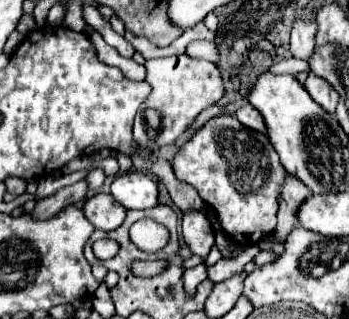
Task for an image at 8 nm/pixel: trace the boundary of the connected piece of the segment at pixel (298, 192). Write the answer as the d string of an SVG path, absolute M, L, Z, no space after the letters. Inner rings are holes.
M287 173L285 177L285 185L283 185L283 193L279 193L279 213L277 213L277 229L273 233L273 241L263 239L259 245L261 249L275 249L277 253L283 251L283 243L285 237L289 235L289 231L293 227L297 227L297 209L303 203L303 199L309 195L311 191L297 179L291 177Z

